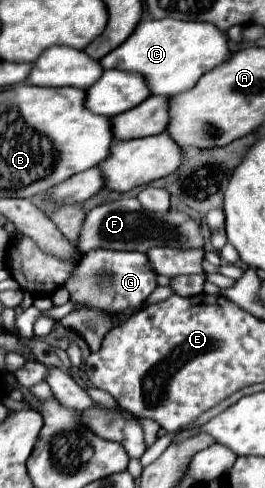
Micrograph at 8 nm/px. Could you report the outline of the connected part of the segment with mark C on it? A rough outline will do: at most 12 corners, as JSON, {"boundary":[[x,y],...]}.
{"boundary":[[141,20],[101,66],[181,94],[231,56],[211,22]]}

